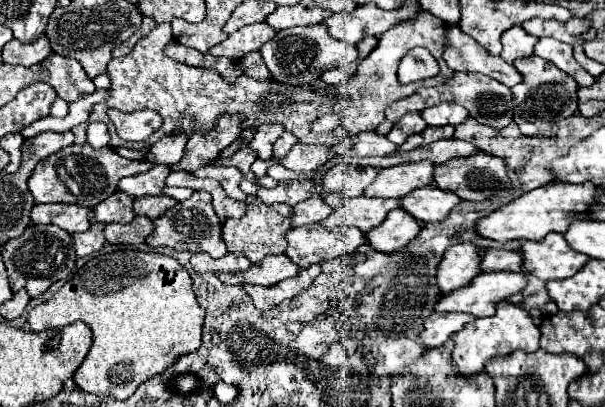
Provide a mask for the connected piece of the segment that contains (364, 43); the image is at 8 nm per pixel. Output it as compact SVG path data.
M363 38L359 44L357 44L357 50L359 50L359 60L363 60L363 58L367 58L371 52L373 52L373 48L377 46L377 38Z

